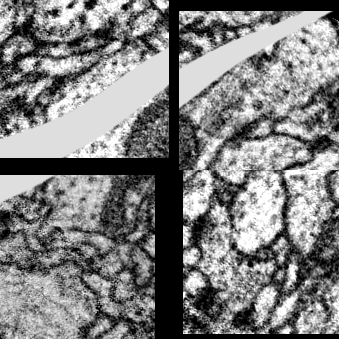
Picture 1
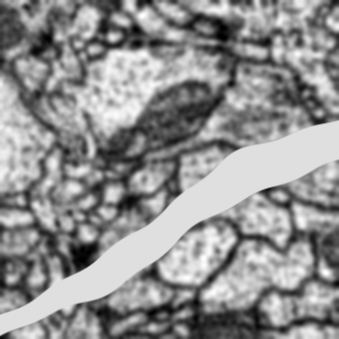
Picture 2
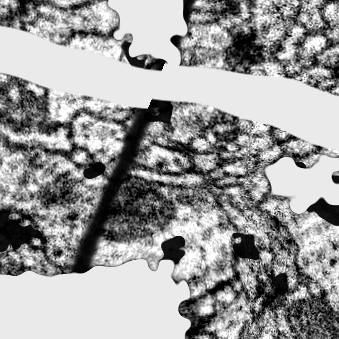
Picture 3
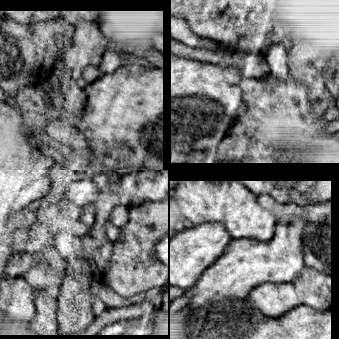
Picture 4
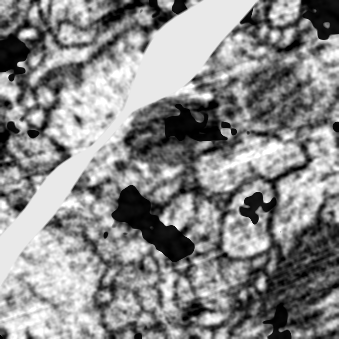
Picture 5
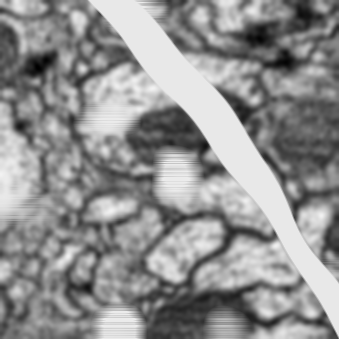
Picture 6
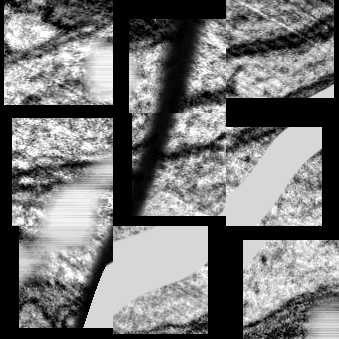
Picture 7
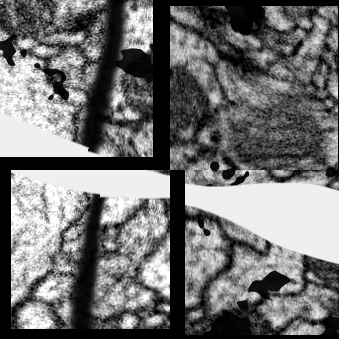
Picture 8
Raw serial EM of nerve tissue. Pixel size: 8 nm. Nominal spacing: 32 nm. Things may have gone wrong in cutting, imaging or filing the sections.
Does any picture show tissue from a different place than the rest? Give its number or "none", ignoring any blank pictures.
7

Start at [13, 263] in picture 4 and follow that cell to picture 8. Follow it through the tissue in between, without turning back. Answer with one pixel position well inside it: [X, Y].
[55, 287]

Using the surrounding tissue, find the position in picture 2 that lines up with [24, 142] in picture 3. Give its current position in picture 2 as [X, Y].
[338, 211]

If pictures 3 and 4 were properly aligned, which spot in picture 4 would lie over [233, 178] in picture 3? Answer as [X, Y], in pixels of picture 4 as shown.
[83, 176]

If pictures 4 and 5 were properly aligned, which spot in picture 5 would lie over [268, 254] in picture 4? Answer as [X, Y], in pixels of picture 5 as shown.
[314, 176]

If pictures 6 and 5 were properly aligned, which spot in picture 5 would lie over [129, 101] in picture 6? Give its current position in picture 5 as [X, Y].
[106, 116]

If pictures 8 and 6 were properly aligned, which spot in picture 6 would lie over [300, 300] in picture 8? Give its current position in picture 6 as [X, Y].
[295, 296]

